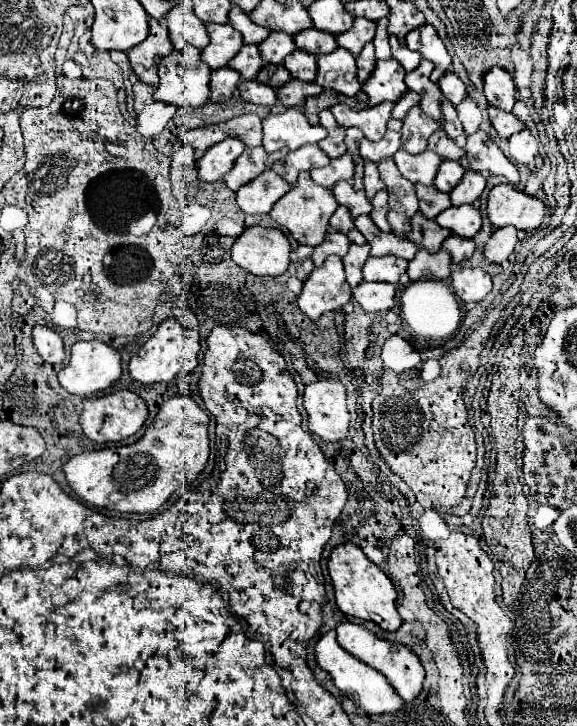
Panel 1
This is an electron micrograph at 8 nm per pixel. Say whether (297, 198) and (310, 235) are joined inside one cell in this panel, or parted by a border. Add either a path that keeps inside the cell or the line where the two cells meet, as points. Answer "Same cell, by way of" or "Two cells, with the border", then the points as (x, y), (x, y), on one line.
Same cell, by way of (307, 217)

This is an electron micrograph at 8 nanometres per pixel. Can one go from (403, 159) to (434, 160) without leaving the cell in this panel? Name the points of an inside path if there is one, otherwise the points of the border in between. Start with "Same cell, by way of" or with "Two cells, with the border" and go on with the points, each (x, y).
Same cell, by way of (419, 163)

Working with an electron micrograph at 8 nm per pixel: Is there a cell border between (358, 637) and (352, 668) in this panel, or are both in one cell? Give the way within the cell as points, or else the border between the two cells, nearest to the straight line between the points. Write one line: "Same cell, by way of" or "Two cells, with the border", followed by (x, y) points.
Two cells, with the border (338, 642), (341, 648), (352, 654), (352, 657), (358, 658), (361, 662), (371, 666), (372, 669)

